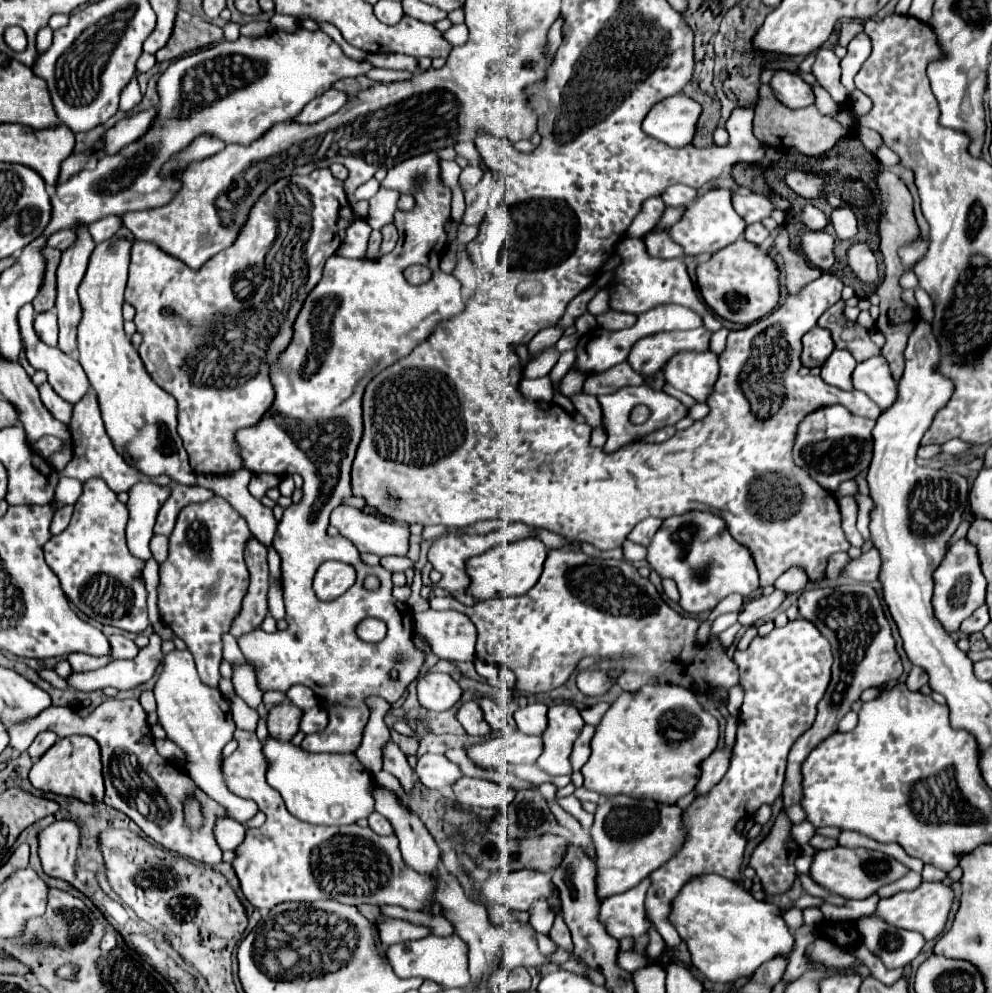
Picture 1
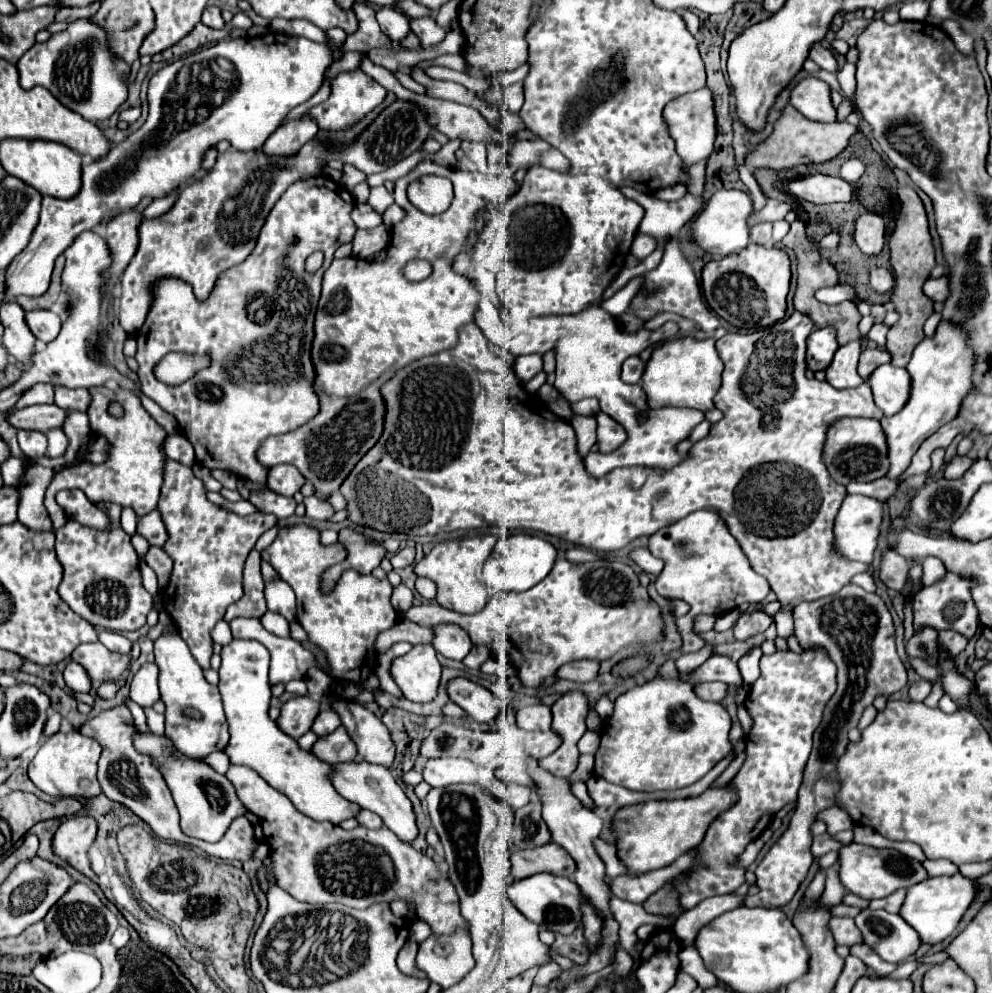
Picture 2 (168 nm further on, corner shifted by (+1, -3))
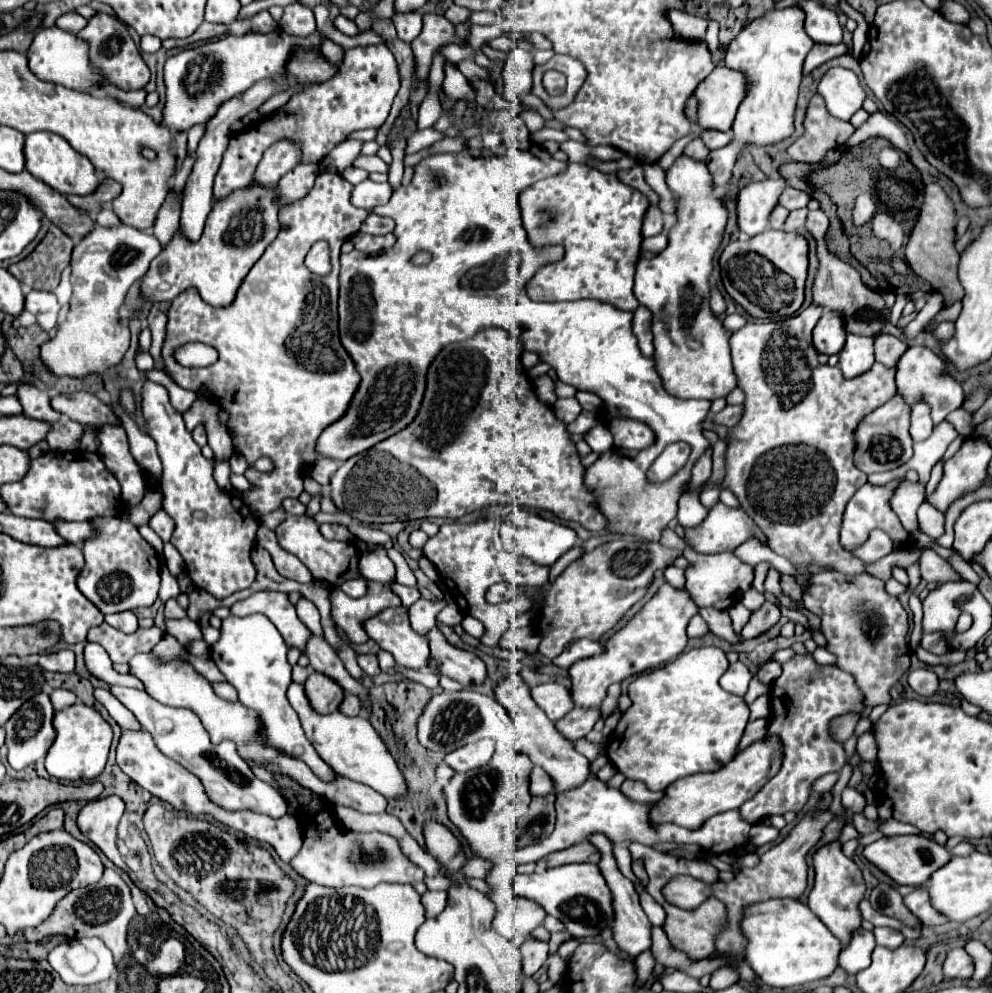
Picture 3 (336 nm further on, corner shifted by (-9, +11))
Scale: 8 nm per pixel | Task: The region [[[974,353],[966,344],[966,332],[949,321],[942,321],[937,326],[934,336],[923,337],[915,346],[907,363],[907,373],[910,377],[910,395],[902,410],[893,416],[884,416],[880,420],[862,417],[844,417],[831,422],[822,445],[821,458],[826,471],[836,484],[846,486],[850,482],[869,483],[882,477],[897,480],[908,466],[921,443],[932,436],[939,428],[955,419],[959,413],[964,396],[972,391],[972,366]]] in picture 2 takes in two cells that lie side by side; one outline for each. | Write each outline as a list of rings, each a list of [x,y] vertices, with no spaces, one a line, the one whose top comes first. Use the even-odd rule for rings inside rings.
[[[949,321],[939,323],[934,336],[923,337],[915,346],[906,367],[910,377],[909,398],[897,414],[884,416],[880,421],[886,439],[886,458],[889,459],[886,478],[897,480],[911,464],[921,443],[956,418],[961,401],[972,391],[973,364],[974,353],[966,344],[966,332]]]
[[[844,417],[831,422],[822,445],[821,458],[831,478],[842,486],[854,481],[869,483],[885,477],[889,469],[889,459],[886,458],[886,439],[880,420]]]

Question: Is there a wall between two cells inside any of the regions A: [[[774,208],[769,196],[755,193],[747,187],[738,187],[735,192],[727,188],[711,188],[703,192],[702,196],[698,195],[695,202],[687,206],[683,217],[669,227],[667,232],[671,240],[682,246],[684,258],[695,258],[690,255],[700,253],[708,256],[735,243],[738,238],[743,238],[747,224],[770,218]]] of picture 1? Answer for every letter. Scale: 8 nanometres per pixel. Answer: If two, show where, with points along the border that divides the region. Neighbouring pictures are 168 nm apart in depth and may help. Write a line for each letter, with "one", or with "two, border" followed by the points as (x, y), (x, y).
A: two, border (733, 192), (731, 196), (732, 206), (746, 224)

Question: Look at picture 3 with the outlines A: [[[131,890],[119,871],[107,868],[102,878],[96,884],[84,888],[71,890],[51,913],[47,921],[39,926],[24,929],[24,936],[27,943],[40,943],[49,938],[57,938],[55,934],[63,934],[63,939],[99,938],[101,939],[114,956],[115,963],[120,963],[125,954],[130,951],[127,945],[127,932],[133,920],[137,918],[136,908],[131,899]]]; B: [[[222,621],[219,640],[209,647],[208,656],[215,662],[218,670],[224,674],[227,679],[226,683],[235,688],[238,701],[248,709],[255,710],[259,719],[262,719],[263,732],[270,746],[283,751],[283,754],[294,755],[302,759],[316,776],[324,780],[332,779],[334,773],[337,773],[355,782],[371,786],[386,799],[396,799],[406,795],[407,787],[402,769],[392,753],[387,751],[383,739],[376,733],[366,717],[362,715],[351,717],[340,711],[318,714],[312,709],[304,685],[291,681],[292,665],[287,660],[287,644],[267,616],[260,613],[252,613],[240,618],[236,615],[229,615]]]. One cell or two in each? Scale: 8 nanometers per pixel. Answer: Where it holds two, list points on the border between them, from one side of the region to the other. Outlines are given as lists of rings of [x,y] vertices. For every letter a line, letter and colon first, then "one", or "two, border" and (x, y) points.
A: one
B: two, border (291, 681), (285, 692), (286, 700), (298, 716), (304, 736), (316, 753), (334, 772)

